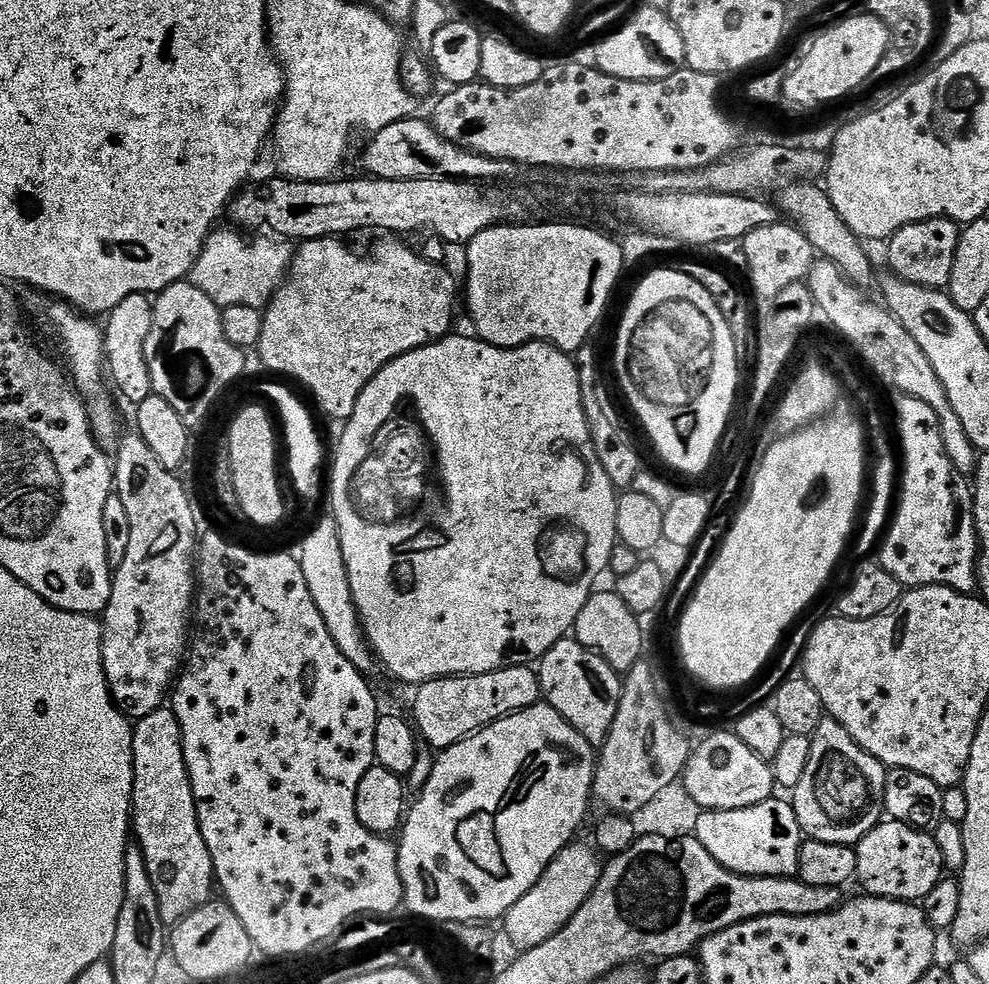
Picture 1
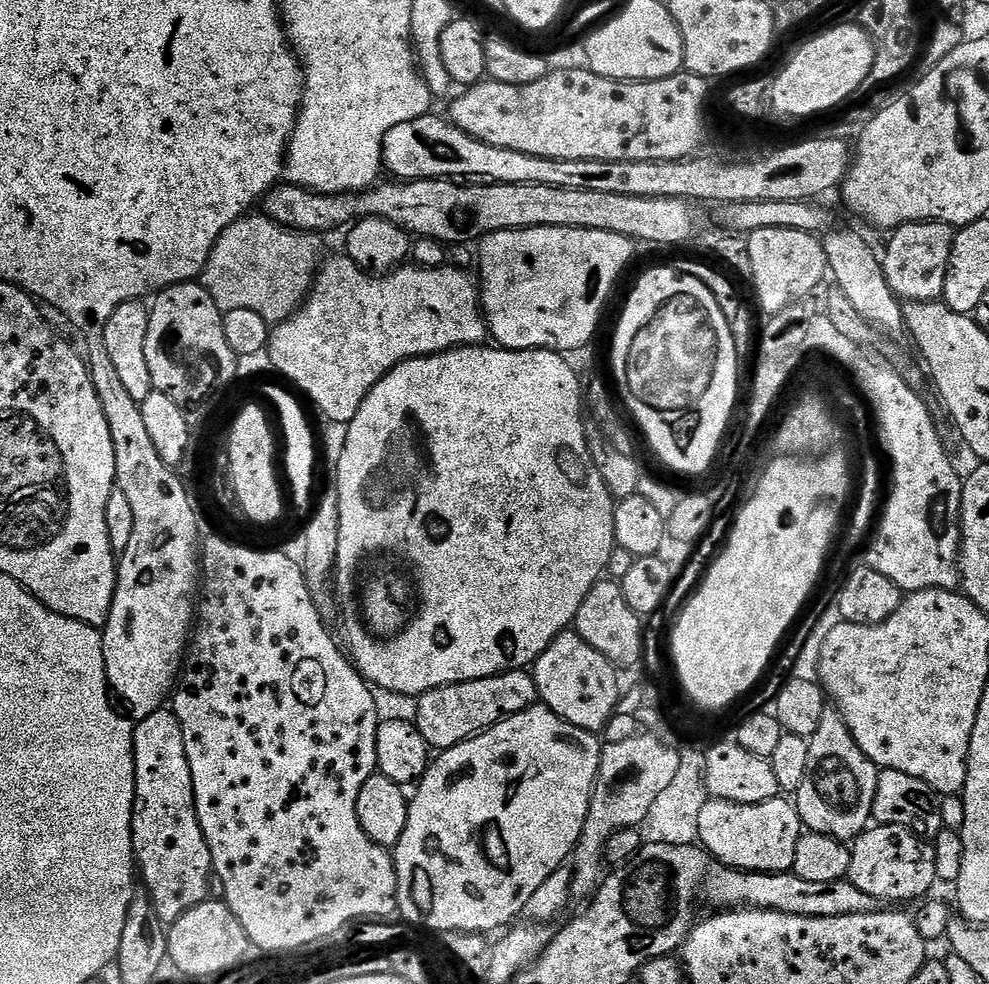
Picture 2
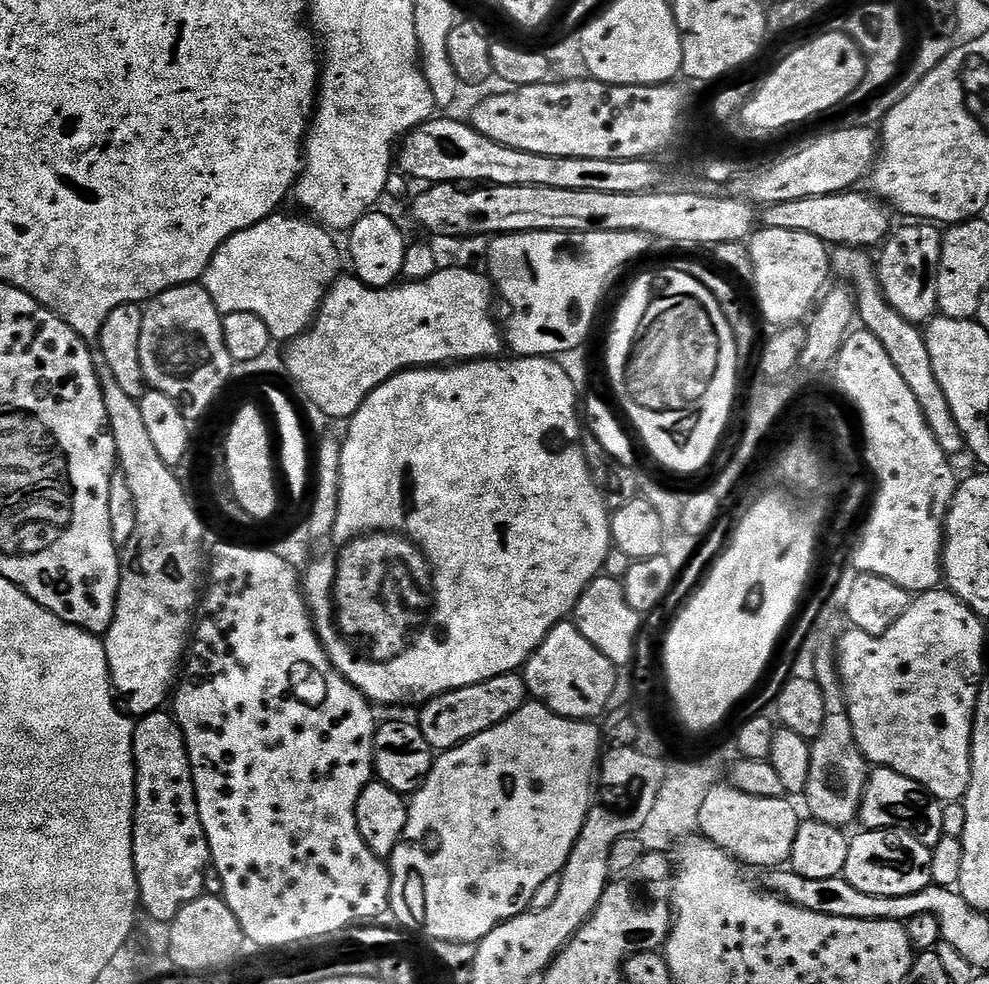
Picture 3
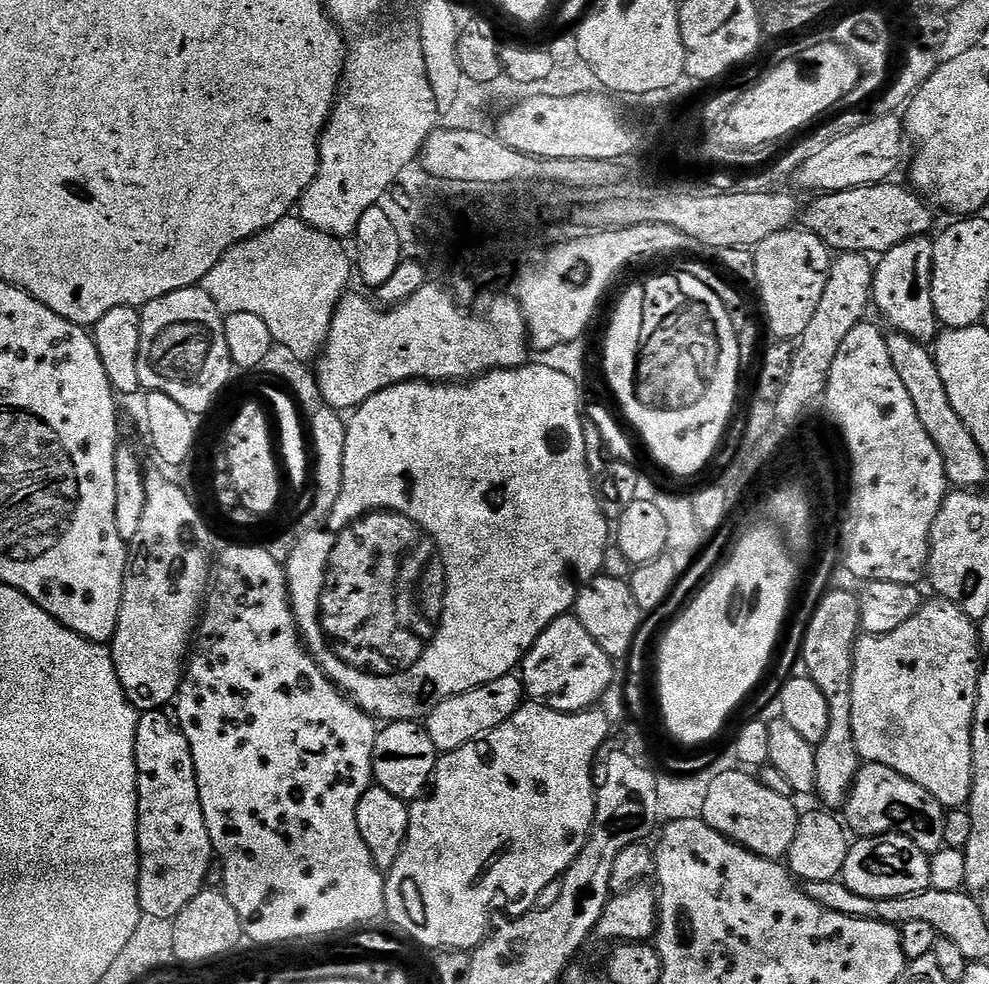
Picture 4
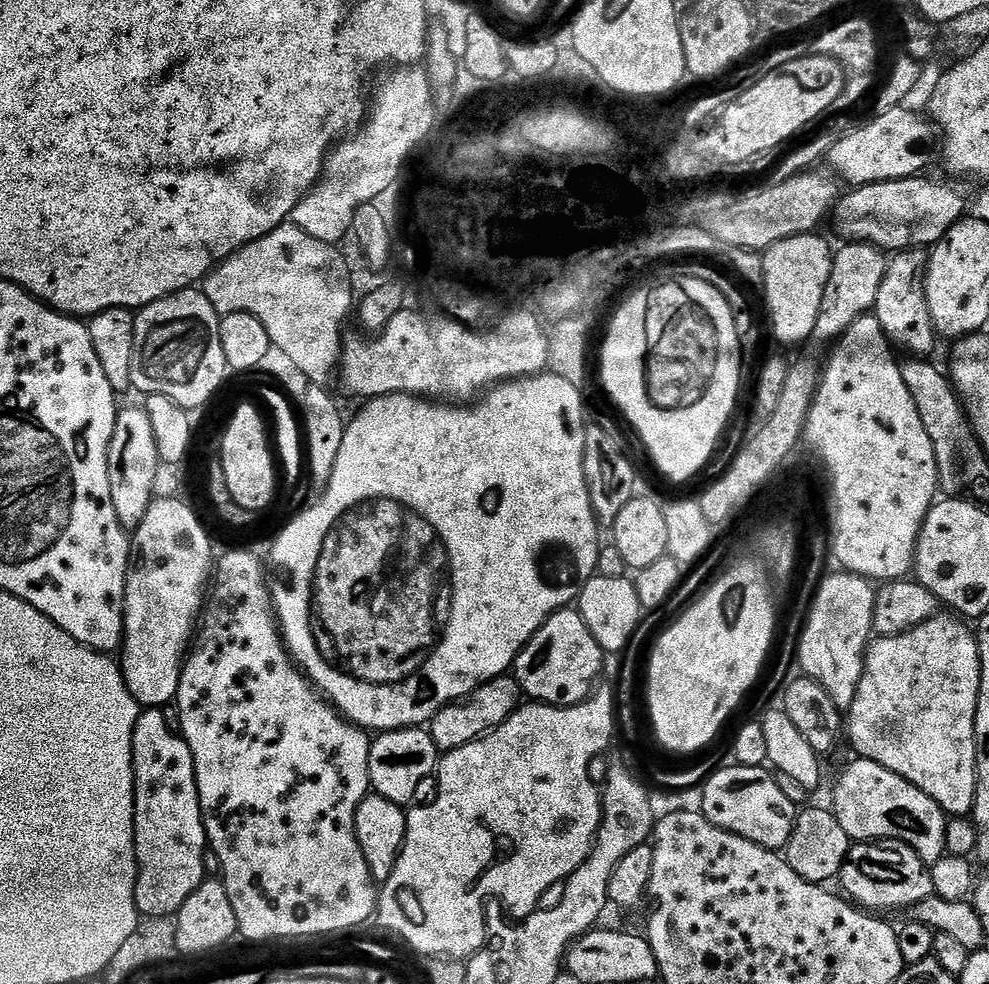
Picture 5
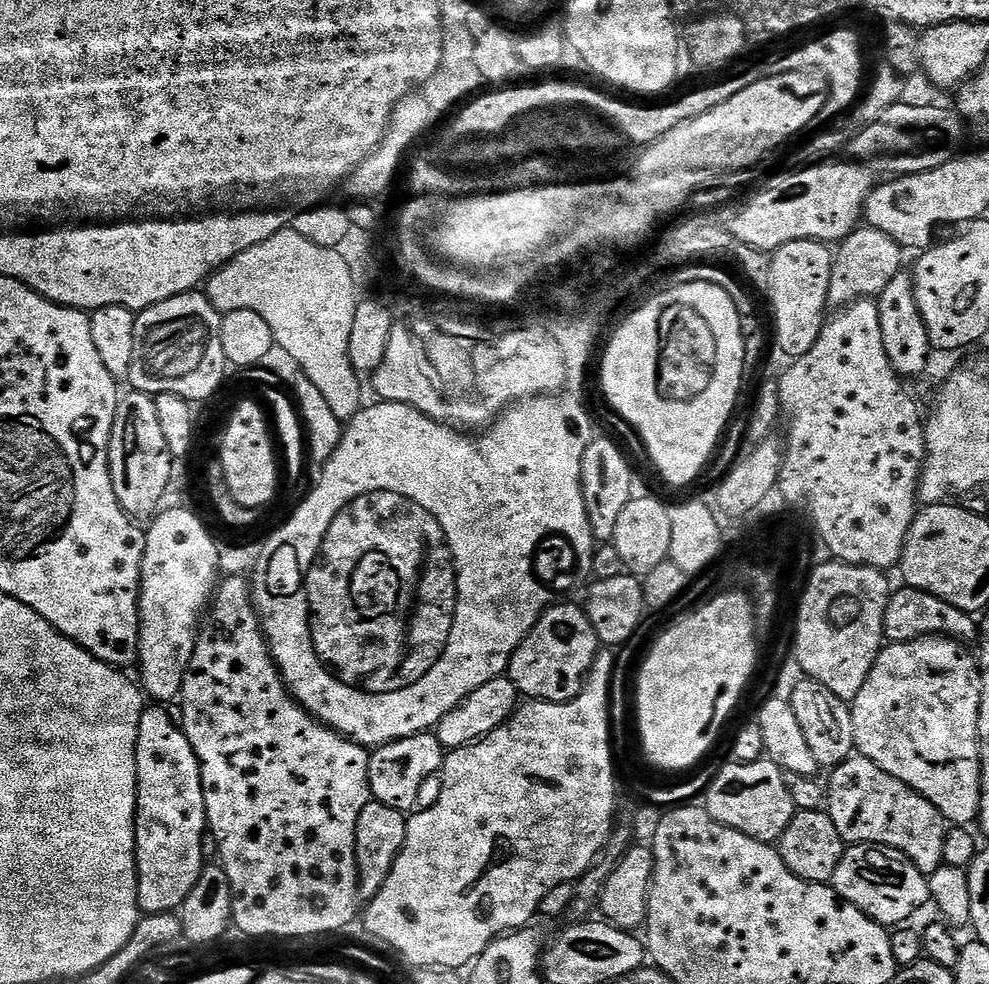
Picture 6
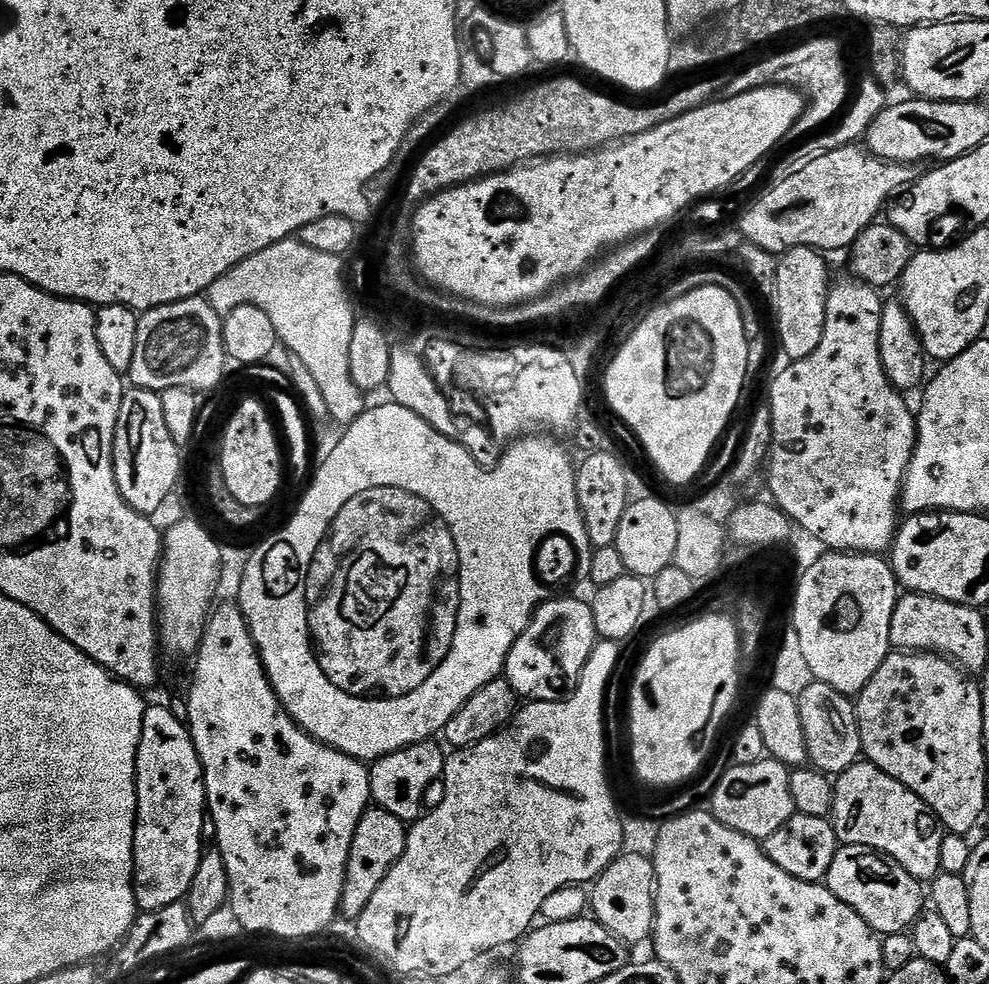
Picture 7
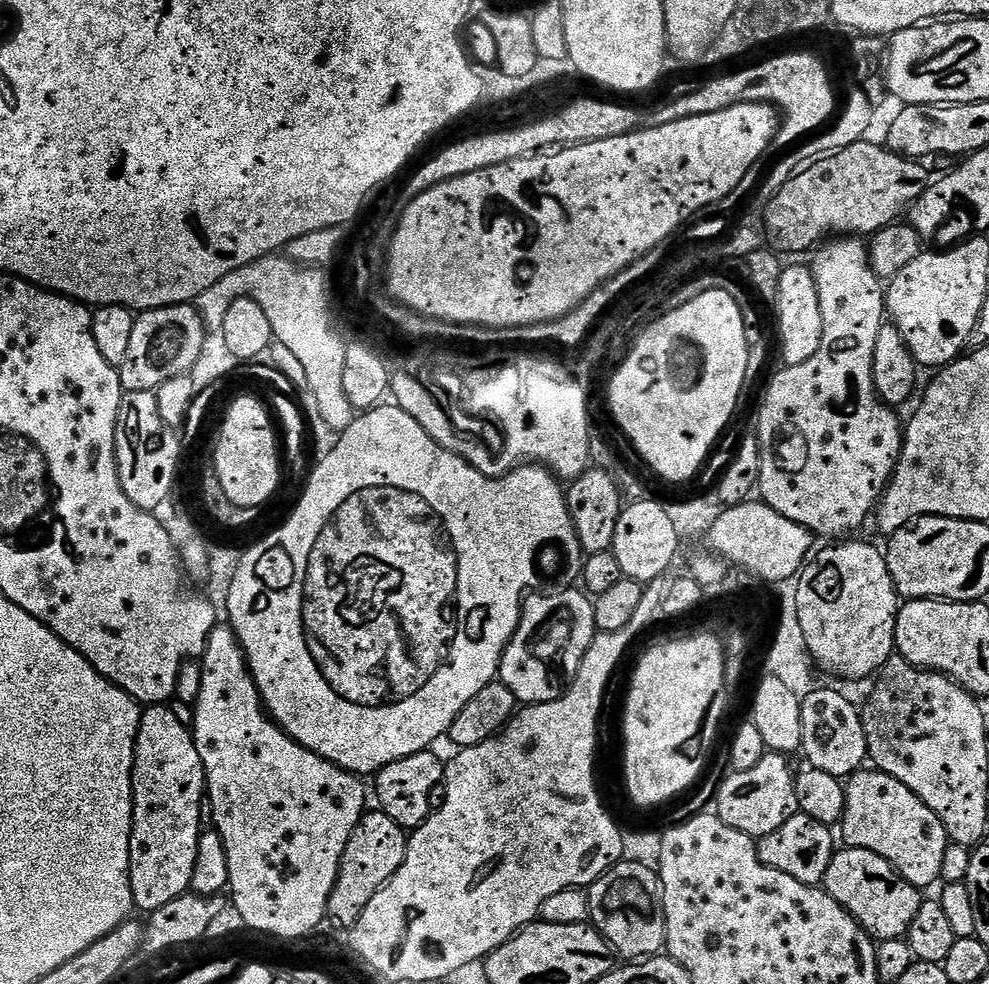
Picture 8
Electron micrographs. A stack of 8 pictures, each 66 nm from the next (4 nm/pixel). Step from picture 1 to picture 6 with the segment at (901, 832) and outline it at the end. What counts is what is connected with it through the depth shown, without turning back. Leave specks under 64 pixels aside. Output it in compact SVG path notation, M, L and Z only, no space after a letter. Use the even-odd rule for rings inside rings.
M853 844L845 847L830 881L836 895L847 904L858 906L871 920L885 926L904 926L920 907L929 903L928 876L893 848L882 844Z

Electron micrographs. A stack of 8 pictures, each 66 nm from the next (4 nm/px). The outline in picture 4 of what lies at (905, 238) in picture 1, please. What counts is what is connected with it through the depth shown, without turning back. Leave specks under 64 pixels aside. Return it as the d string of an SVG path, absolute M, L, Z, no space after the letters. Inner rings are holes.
M927 235L898 242L875 261L871 303L888 319L889 329L906 334L920 344L931 345L938 335L938 321L932 301L934 243Z

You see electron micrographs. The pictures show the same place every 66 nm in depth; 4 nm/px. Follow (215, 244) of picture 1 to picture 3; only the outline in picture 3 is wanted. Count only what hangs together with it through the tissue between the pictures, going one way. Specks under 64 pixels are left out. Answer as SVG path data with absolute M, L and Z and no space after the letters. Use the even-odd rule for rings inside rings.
M285 214L267 216L262 222L250 226L246 230L238 230L233 234L233 236L216 251L214 258L210 258L210 266L206 266L202 277L202 286L206 290L206 294L210 294L210 298L214 298L214 306L220 311L221 316L226 317L230 314L254 314L258 318L262 318L262 322L266 322L266 330L270 330L273 338L277 341L284 340L283 342L291 342L311 328L312 321L315 320L316 316L320 313L320 304L324 301L324 295L327 294L333 284L336 283L338 277L341 275L342 269L340 269L340 252L336 249L337 237L333 235L329 229L308 218L299 220L296 216L284 215Z

